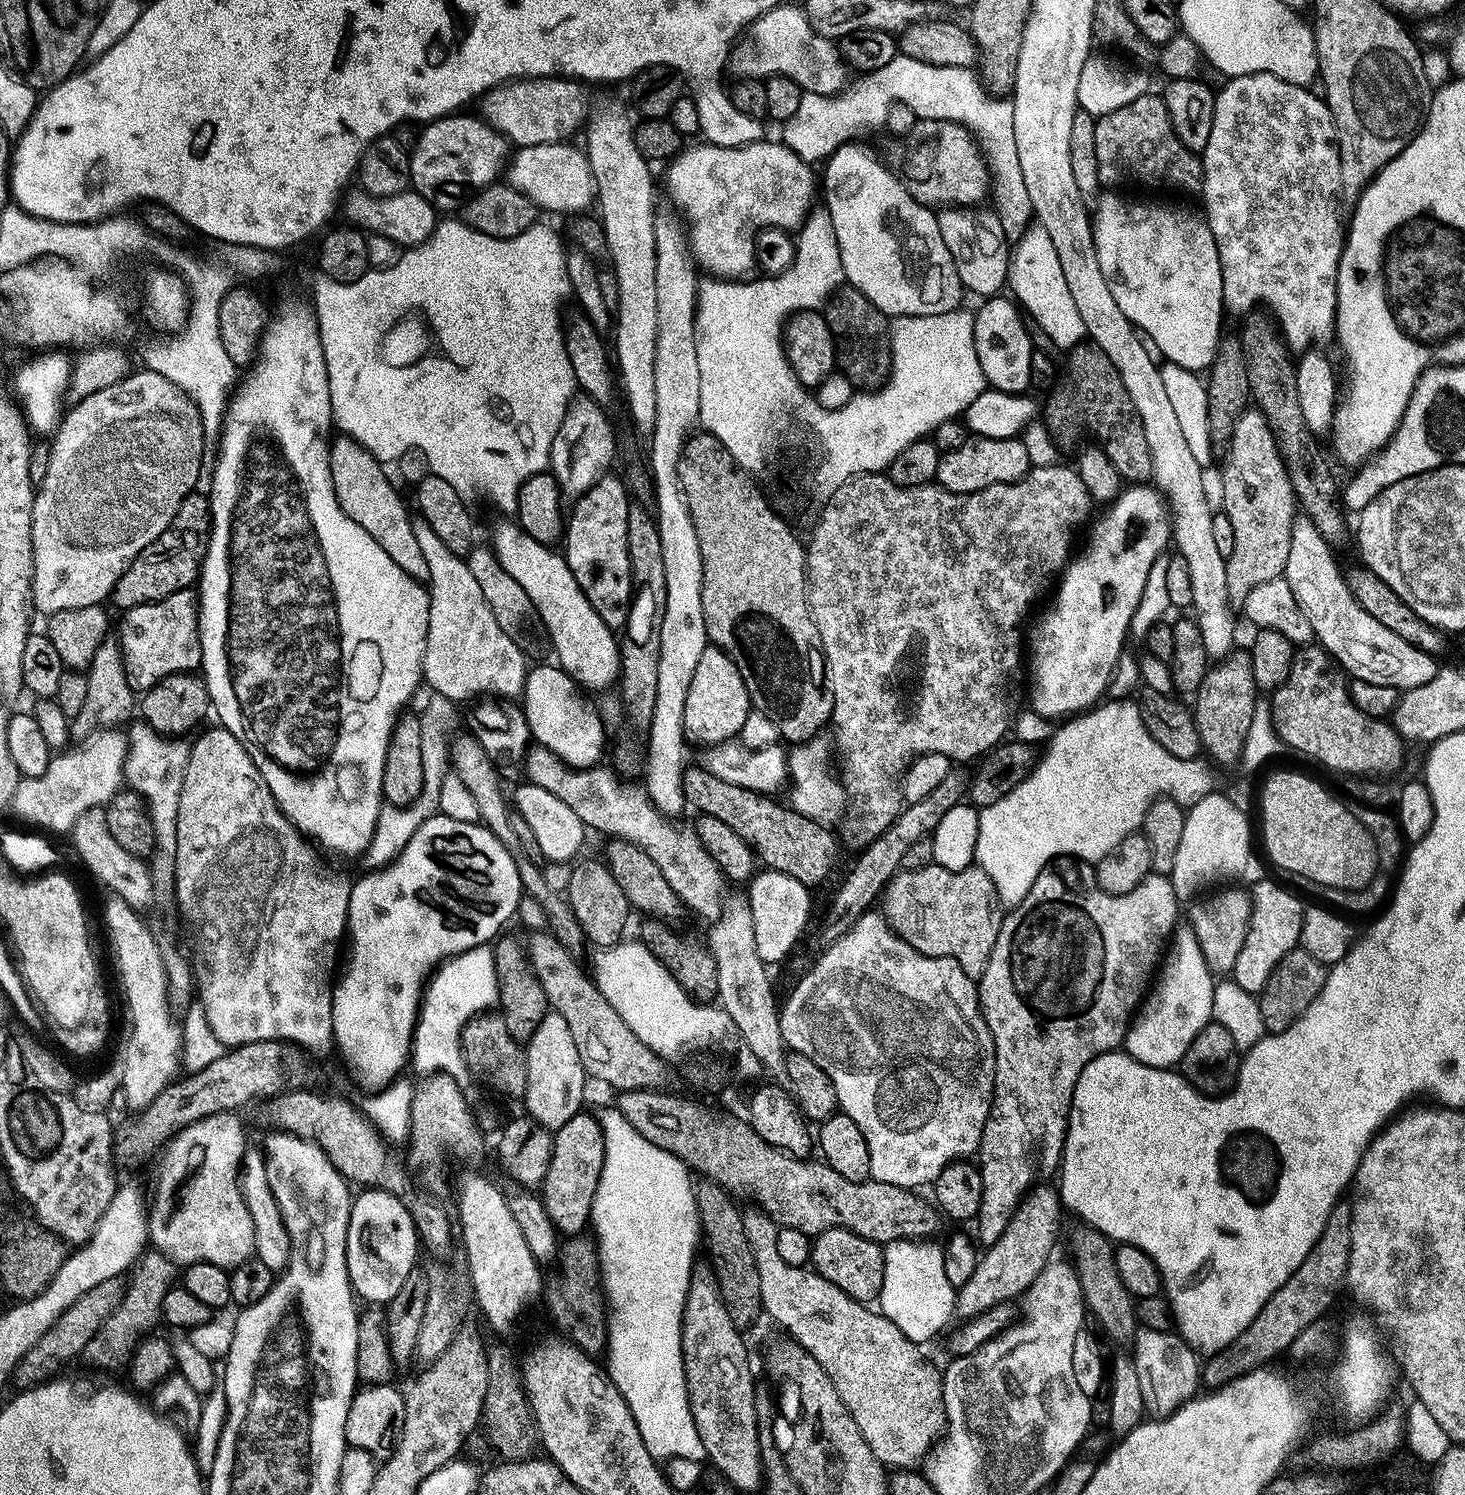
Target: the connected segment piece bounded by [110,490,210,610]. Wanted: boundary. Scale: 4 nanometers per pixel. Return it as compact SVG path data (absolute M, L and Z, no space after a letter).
M191 492L184 499L178 514L174 514L172 527L166 529L154 542L150 542L150 546L143 548L120 575L110 597L111 603L116 603L120 610L139 604L152 604L175 592L191 589L197 583L205 548L208 547L210 527L210 500L202 492Z

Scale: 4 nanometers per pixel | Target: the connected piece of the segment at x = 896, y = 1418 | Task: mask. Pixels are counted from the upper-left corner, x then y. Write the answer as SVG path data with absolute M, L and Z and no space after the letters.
M748 1206L748 1208L743 1209L743 1214L746 1238L750 1242L750 1250L754 1250L754 1266L758 1266L758 1283L762 1285L762 1308L766 1316L769 1316L774 1323L781 1324L788 1331L785 1333L795 1340L797 1344L803 1346L812 1355L814 1362L818 1362L818 1366L822 1366L822 1370L826 1370L830 1382L834 1382L834 1390L838 1390L838 1398L842 1398L846 1410L850 1410L858 1430L862 1430L862 1438L866 1438L866 1446L870 1446L870 1450L874 1450L874 1458L878 1458L881 1464L892 1470L915 1469L932 1451L938 1437L946 1428L944 1419L944 1377L941 1369L939 1367L936 1369L935 1362L924 1357L925 1349L921 1345L915 1344L910 1338L906 1338L906 1334L902 1334L902 1330L898 1330L898 1326L894 1326L894 1322L887 1320L883 1312L879 1310L871 1312L868 1309L871 1307L867 1303L851 1300L845 1292L835 1291L830 1281L819 1276L814 1270L809 1270L807 1267L795 1268L790 1266L790 1262L783 1260L778 1254L778 1234L776 1233L778 1226L765 1212L761 1212L755 1206Z

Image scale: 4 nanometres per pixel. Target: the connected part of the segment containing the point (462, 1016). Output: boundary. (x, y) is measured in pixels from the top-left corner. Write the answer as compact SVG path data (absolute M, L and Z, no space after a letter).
M491 947L471 948L444 961L435 969L422 996L414 1033L414 1064L420 1074L437 1071L436 1064L452 1064L462 1056L462 1033L474 1016L487 1013L499 998L495 972L496 954Z

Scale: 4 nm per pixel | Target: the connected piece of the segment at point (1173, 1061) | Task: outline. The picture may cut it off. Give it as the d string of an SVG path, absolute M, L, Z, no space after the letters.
M1177 927L1154 983L1128 1025L1123 1051L1151 1068L1171 1069L1179 1065L1186 1054L1186 1046L1190 1046L1198 1030L1212 1020L1213 983L1213 969L1208 967L1195 933L1191 927Z

